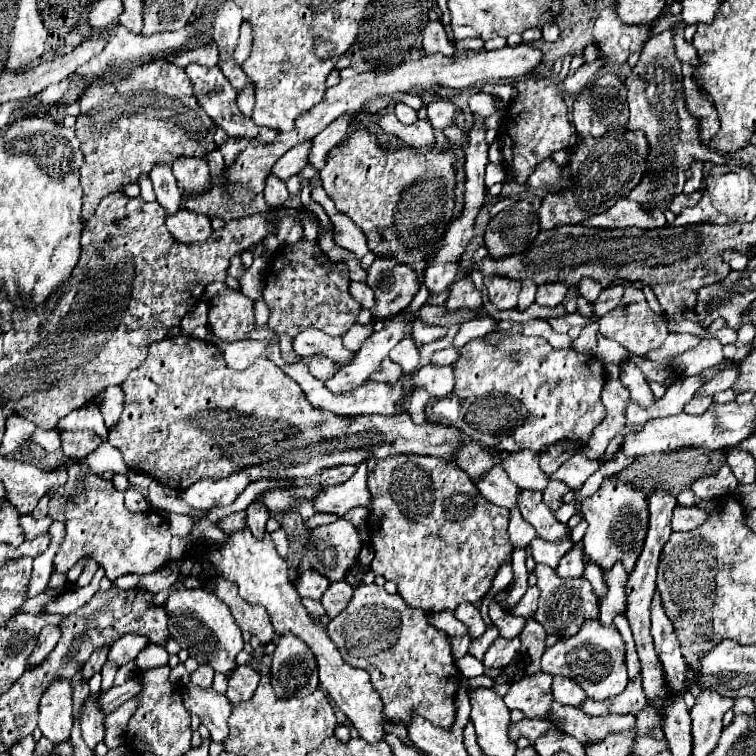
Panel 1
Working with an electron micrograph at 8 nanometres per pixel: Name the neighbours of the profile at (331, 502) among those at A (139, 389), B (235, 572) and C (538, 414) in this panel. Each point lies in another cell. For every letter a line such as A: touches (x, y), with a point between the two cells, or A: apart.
A: touches (365, 462)
B: apart
C: apart

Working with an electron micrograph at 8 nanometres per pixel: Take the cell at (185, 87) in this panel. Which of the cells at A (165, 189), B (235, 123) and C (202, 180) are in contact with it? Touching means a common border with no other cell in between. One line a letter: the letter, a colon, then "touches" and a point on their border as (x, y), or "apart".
A: touches (159, 164)
B: touches (196, 98)
C: touches (190, 157)

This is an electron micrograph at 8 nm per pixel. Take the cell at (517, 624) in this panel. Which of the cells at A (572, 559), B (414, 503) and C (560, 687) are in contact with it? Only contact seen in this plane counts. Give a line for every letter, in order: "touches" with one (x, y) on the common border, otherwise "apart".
A: apart
B: touches (489, 614)
C: apart

